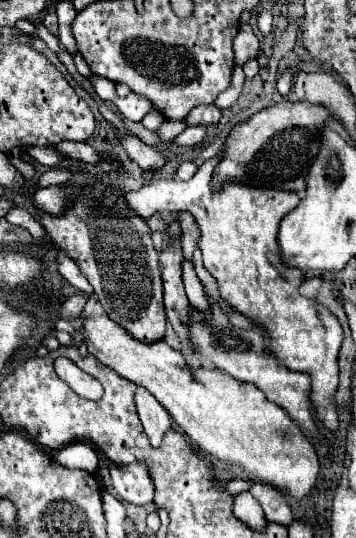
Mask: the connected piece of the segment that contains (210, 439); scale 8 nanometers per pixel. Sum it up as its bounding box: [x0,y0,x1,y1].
[83,314,321,500]

